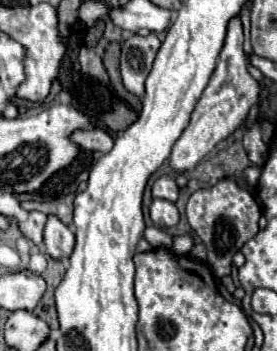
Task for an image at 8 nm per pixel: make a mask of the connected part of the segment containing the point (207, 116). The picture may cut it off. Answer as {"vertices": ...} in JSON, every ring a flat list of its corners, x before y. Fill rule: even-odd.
{"vertices":[[231,19,225,45,219,55,219,63,201,95,197,101,197,107,191,113,191,121,173,145,173,151,169,155,169,167,173,171,193,171,199,161,227,135,231,135,243,119,247,119,249,109,257,103,259,99,259,83,249,75,247,71,247,61,243,53,243,27,239,19]]}

